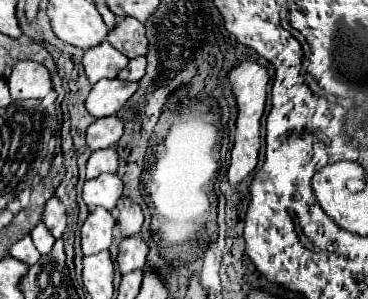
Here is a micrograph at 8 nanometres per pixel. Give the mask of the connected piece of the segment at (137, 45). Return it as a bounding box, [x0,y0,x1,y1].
[106,17,148,59]

